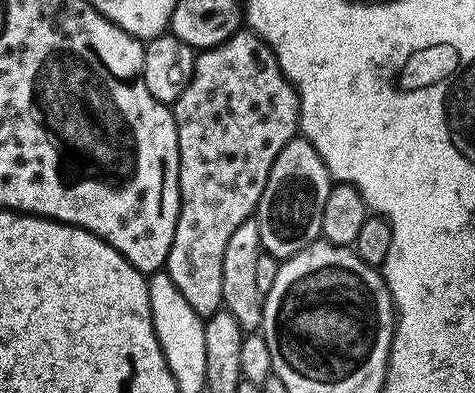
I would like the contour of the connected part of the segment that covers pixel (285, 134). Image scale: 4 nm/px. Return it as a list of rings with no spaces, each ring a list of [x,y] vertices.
[[[240,28],[229,40],[217,44],[208,50],[200,50],[195,55],[195,67],[190,84],[181,92],[181,96],[173,104],[173,113],[177,128],[177,140],[179,141],[179,215],[177,216],[177,228],[173,232],[173,244],[169,248],[169,256],[165,273],[177,284],[181,291],[181,296],[185,296],[185,301],[197,312],[197,316],[204,320],[211,318],[218,310],[223,309],[223,297],[221,296],[221,263],[225,257],[225,248],[229,244],[229,239],[241,224],[245,224],[247,218],[252,217],[258,211],[261,192],[265,192],[265,184],[269,180],[269,172],[273,168],[273,160],[289,144],[292,138],[296,137],[299,130],[299,94],[292,86],[290,80],[283,74],[279,66],[277,56],[265,44],[265,40],[258,38],[249,28]]]

